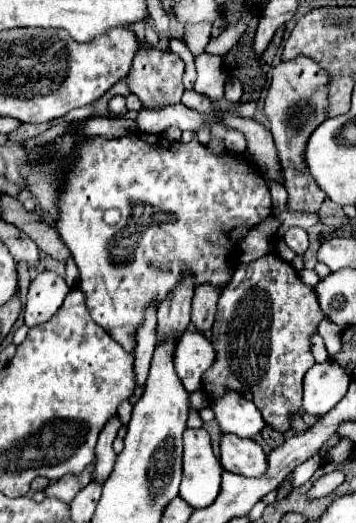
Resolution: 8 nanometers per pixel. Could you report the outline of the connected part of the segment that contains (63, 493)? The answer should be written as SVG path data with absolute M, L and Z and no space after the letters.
M96 459L90 463L90 467L86 467L82 473L78 475L64 475L62 479L58 479L56 483L50 483L48 489L44 491L46 497L56 497L62 499L64 503L70 503L90 481L92 481L92 471L94 471L94 463Z

